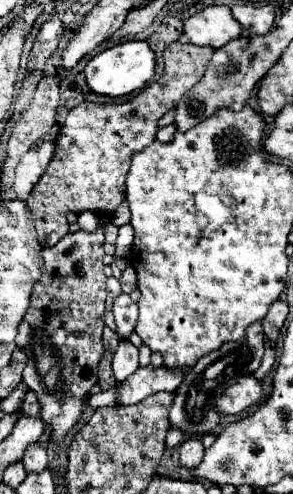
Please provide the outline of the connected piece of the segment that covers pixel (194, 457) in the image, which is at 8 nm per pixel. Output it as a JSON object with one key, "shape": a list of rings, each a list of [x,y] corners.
{"shape":[[[191,437],[191,439],[185,439],[181,445],[179,445],[179,453],[181,453],[181,465],[187,467],[187,469],[195,469],[201,459],[203,459],[203,441],[197,439],[197,437]]]}

